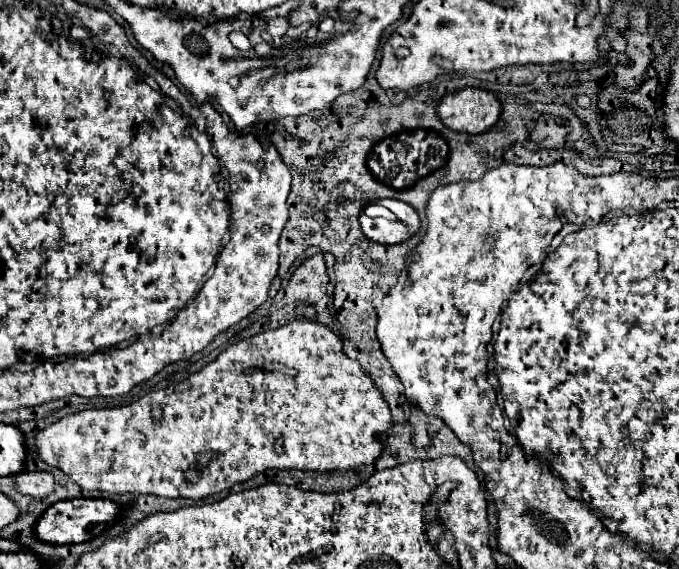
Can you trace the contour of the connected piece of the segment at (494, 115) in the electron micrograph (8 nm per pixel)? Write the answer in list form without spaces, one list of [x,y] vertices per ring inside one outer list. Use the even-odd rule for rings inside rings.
[[[466,87],[448,93],[438,105],[438,115],[454,131],[476,135],[492,129],[500,121],[502,103],[490,91]]]

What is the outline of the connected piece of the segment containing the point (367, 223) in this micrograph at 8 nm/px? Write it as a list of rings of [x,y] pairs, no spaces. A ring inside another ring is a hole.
[[[380,199],[378,203],[396,213],[396,221],[360,215],[360,227],[368,239],[382,245],[394,245],[408,241],[412,235],[420,231],[420,217],[412,205],[398,199]]]

